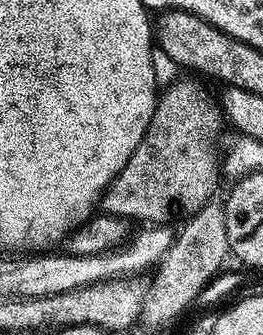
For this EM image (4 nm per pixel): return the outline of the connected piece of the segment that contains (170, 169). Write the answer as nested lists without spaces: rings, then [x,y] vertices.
[[[184,77],[177,83],[172,83],[168,88],[159,92],[154,117],[150,117],[150,125],[130,161],[122,165],[122,169],[110,181],[110,185],[100,194],[98,207],[105,215],[118,215],[122,219],[135,221],[144,219],[148,225],[168,225],[181,215],[193,215],[202,209],[213,198],[216,186],[222,182],[222,168],[218,160],[218,151],[212,148],[211,135],[219,129],[222,111],[219,106],[208,96],[208,91],[200,82],[192,77]]]

